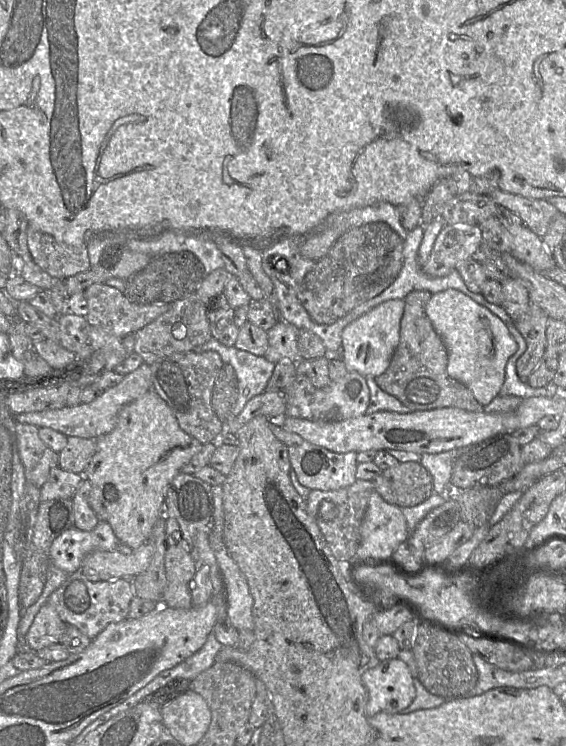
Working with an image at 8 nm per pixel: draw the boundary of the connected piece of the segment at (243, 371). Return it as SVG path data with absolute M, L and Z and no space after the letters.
M215 338L195 348L194 351L198 353L215 351L221 356L224 364L230 364L235 369L239 381L239 398L233 409L235 418L243 411L249 400L266 390L276 367L275 363L263 356L256 356L235 346L227 347Z

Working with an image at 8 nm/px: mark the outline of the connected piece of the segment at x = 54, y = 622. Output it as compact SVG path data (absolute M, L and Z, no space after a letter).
M47 602L35 616L26 634L26 641L33 651L39 651L52 644L61 644L66 627L67 624L60 618L55 608Z

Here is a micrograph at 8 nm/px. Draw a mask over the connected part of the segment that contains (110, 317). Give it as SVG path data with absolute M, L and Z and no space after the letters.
M105 283L92 284L84 290L84 296L88 305L86 319L89 325L99 327L119 338L136 333L144 328L166 312L170 305L166 303L149 305L133 303L119 289L108 286Z

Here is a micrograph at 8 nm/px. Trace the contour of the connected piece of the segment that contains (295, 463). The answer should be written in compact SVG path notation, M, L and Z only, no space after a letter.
M271 421L270 429L287 447L291 467L295 471L301 485L310 490L332 491L349 487L357 480L358 453L336 453L324 447L314 445L300 435L284 430L281 427L281 422Z

